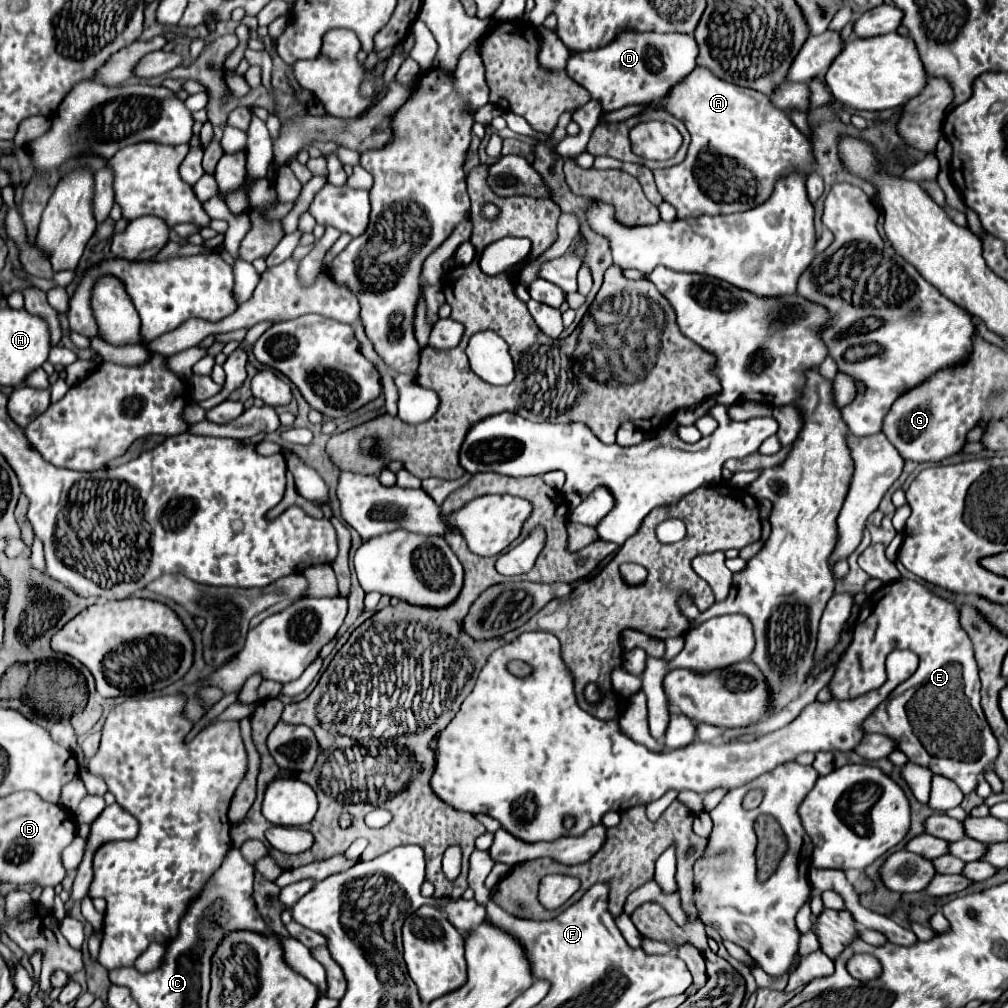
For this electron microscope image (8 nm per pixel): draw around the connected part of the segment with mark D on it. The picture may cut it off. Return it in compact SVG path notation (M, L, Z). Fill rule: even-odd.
M620 33L612 45L600 51L572 53L566 73L580 83L592 99L602 103L604 111L614 111L626 105L650 103L650 99L664 97L676 81L684 79L688 71L696 67L698 45L692 35L686 33Z

